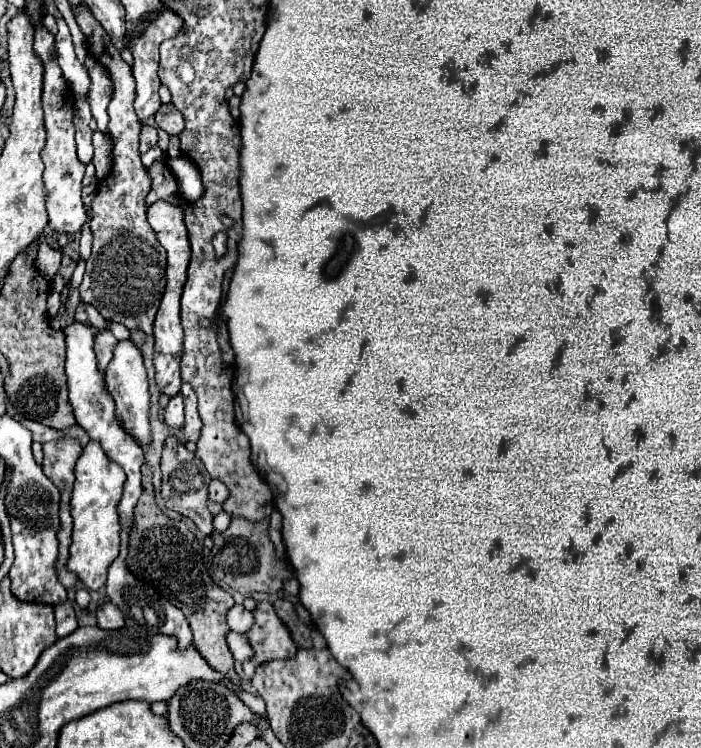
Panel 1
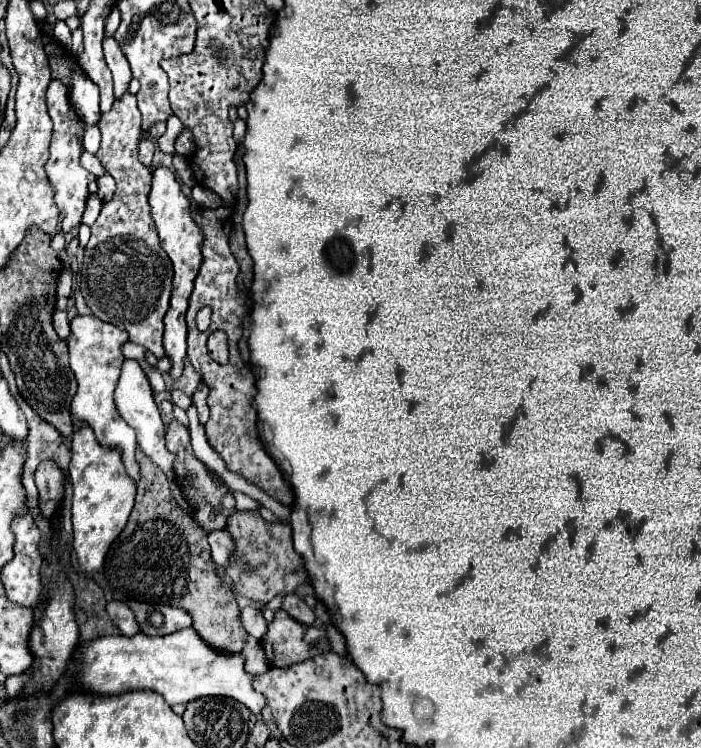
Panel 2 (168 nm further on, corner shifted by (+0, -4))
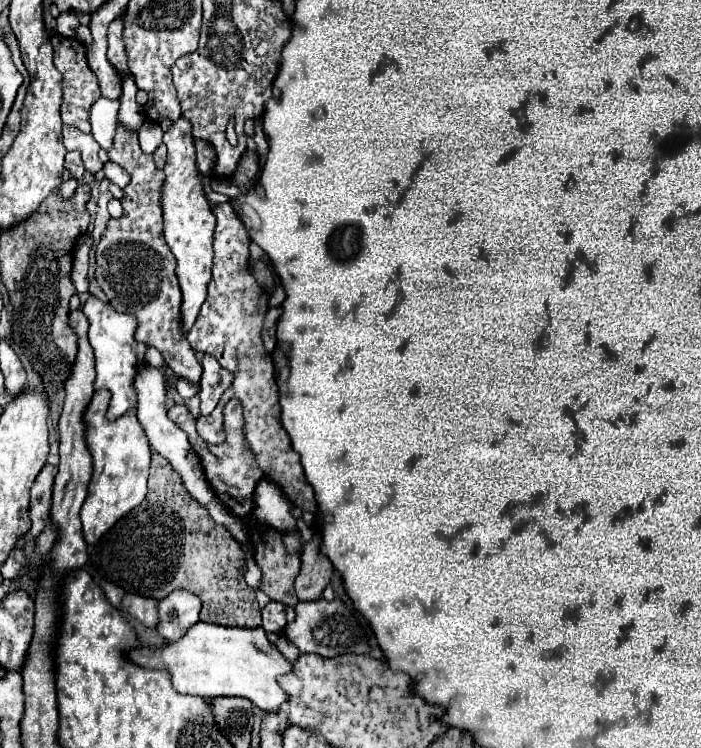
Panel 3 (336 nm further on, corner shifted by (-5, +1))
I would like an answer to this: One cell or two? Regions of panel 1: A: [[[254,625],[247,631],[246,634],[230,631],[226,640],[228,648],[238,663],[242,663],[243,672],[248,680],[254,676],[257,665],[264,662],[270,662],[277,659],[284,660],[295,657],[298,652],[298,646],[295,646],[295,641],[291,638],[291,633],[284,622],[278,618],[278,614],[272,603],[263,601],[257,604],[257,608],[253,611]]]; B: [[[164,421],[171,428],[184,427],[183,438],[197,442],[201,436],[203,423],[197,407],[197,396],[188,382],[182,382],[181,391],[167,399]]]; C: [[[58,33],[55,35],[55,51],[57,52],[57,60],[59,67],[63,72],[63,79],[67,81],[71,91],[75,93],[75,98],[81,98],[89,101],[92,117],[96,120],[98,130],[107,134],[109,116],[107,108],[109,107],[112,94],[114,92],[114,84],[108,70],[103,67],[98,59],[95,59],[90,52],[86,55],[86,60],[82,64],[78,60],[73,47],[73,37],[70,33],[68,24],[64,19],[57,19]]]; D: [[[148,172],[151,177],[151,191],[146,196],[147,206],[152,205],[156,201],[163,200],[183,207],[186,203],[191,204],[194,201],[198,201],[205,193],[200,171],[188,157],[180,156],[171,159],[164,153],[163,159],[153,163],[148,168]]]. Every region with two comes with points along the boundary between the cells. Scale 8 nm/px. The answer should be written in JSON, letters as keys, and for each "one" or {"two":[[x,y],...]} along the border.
{"A":{"two":[[246,634],[254,654],[242,663]]},"B":{"two":[[180,392],[183,398],[183,425]]},"C":{"two":[[83,64],[90,77],[88,99]]},"D":{"two":[[169,158],[166,161],[166,165],[176,180],[179,194],[186,202]]}}

